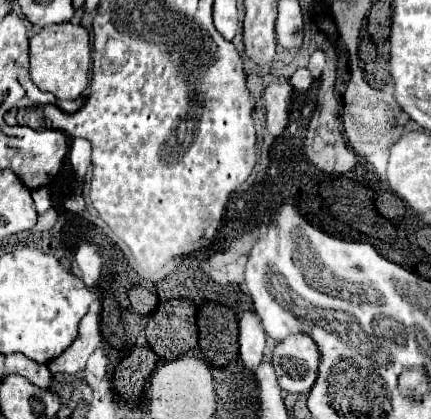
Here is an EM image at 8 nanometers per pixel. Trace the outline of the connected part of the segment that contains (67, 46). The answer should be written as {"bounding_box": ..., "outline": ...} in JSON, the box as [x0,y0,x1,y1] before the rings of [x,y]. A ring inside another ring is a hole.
{"bounding_box":[29,22,89,100],"outline":[[[71,22],[49,26],[29,42],[29,72],[33,84],[43,92],[55,94],[59,100],[77,100],[83,94],[89,84],[89,64],[89,32],[83,26]]]}

